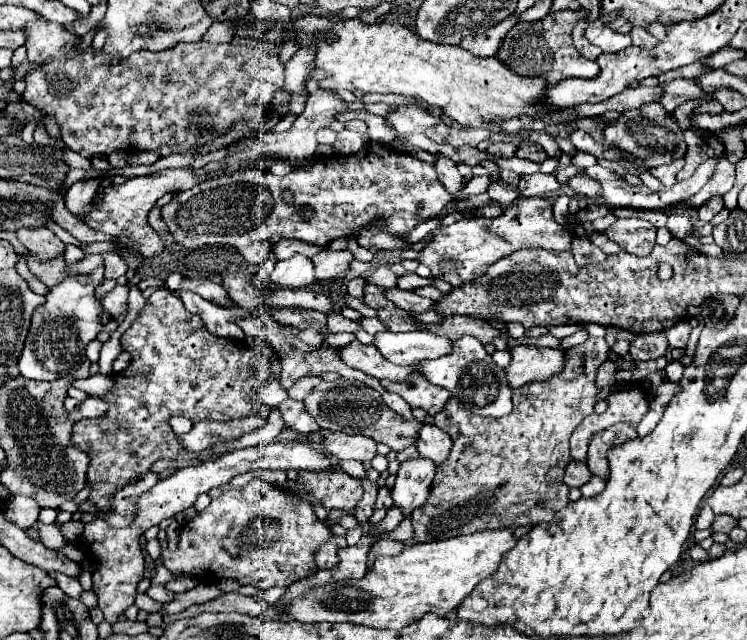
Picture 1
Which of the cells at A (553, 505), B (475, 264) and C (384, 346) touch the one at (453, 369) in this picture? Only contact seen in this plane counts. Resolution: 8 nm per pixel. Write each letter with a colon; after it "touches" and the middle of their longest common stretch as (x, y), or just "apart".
A: touches (505, 414)
B: apart
C: touches (439, 356)

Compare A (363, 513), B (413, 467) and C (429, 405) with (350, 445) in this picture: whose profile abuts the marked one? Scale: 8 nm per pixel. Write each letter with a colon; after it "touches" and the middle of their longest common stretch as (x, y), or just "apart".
A: apart
B: apart
C: apart

